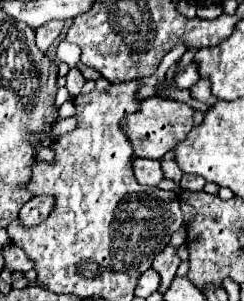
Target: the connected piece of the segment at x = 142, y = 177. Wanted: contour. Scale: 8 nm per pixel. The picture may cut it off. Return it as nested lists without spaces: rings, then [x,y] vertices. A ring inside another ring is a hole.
[[[133,157],[133,173],[135,173],[137,183],[141,183],[141,185],[153,185],[155,187],[163,179],[161,165],[159,165],[159,161],[153,161],[153,159]]]

